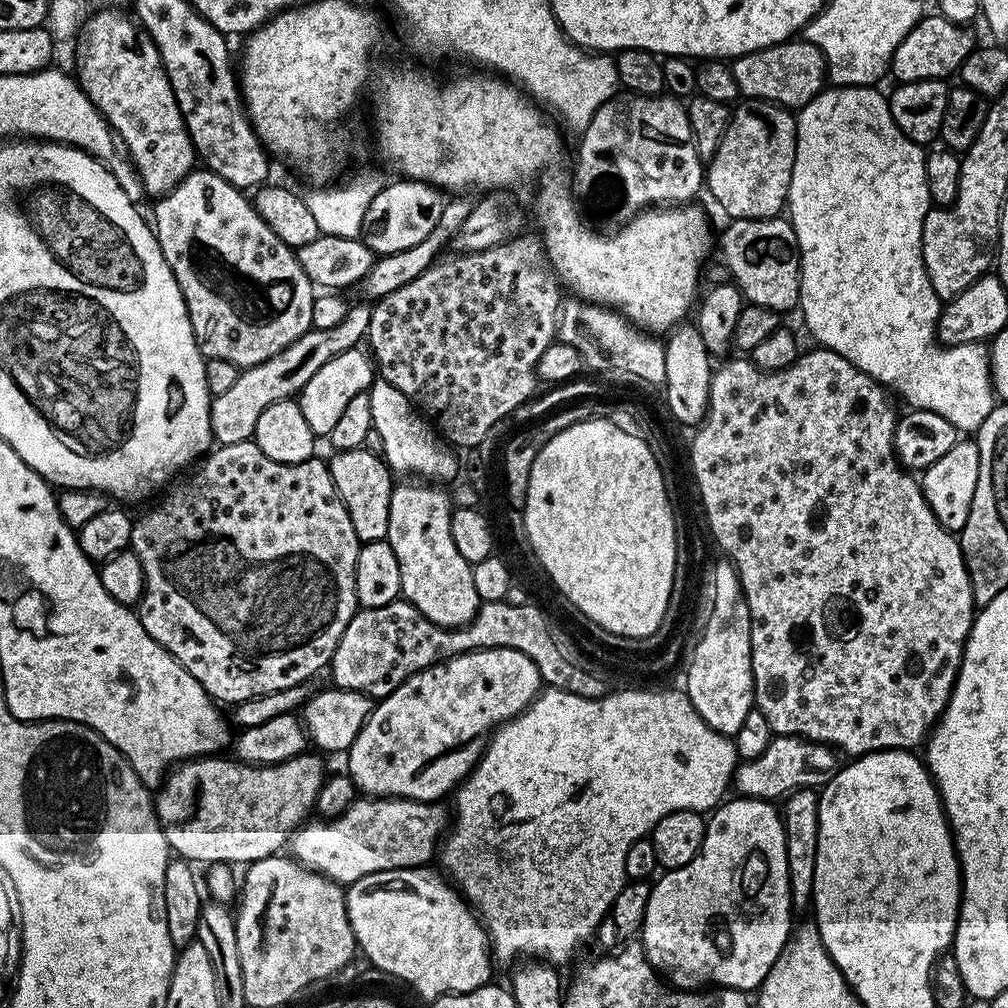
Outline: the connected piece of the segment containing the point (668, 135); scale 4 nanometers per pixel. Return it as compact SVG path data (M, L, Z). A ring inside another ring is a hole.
M617 94L615 96L611 96L603 106L600 107L598 110L598 114L594 114L594 118L590 122L590 126L586 129L586 131L582 134L582 139L584 140L580 144L580 153L576 156L576 176L574 172L574 196L577 201L582 202L584 200L583 207L585 209L588 208L597 208L600 212L605 212L606 215L609 216L610 219L613 220L613 225L616 226L623 226L628 223L629 220L632 219L632 217L637 216L640 212L644 211L646 208L650 208L653 206L676 206L679 205L681 202L692 202L697 199L696 195L699 194L699 192L702 192L702 185L705 183L706 180L706 168L705 165L702 163L700 155L698 154L698 150L694 146L694 138L692 137L692 131L690 130L690 122L688 121L688 109L685 107L683 103L677 97L669 96L667 94L661 94L659 96L634 96L631 94Z

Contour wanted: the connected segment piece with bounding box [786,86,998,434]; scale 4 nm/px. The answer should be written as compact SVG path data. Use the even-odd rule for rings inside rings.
M825 87L823 92L811 100L805 108L799 109L796 116L796 153L794 154L794 170L790 174L790 190L786 205L787 219L792 221L792 229L798 238L800 247L800 303L798 312L804 315L804 324L815 343L821 348L828 348L834 354L842 354L846 362L850 362L858 370L862 370L870 378L889 389L898 388L908 406L930 410L934 414L942 414L946 422L950 422L957 433L975 434L980 431L982 422L992 413L998 400L994 395L994 381L988 363L989 349L984 344L954 344L941 346L934 342L938 336L940 309L942 302L930 286L930 278L924 269L922 258L922 222L926 222L928 209L933 207L930 190L926 186L926 155L925 149L915 144L894 122L894 114L890 114L888 96L875 92L875 87Z

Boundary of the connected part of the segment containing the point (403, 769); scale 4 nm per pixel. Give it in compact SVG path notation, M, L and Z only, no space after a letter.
M481 648L474 652L455 656L449 660L441 660L439 664L432 664L426 670L422 670L418 674L414 674L406 682L402 682L402 686L398 686L398 690L394 690L389 696L383 697L373 707L372 712L368 716L368 721L362 726L358 738L352 743L352 747L346 753L346 759L348 759L347 775L352 777L357 789L368 798L395 798L397 800L422 800L425 802L439 801L444 798L440 796L446 795L448 791L449 795L453 789L463 784L469 772L475 768L484 754L486 747L485 738L491 737L492 733L500 725L526 711L532 705L533 700L540 695L541 691L542 681L538 674L538 666L534 666L534 662L530 662L530 658L526 658L526 654L522 654L518 650Z

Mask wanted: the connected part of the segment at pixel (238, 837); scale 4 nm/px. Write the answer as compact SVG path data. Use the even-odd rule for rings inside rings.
M216 754L177 763L165 775L154 796L156 819L169 849L179 859L203 866L247 866L255 860L277 855L283 849L280 847L291 841L292 833L313 815L320 788L324 785L324 764L319 755L312 755L295 756L277 764L246 764L235 758L220 760L224 758Z

